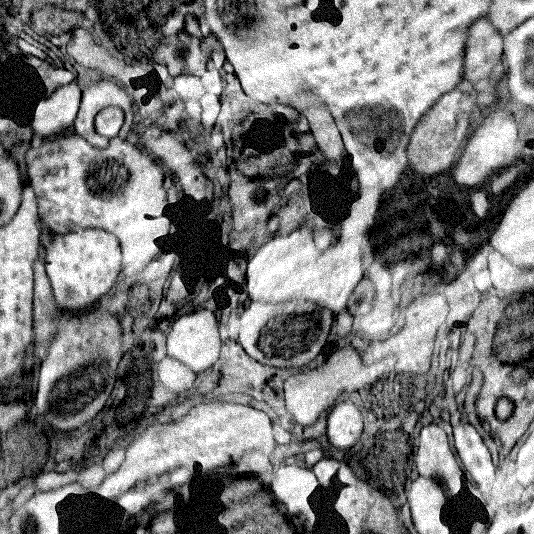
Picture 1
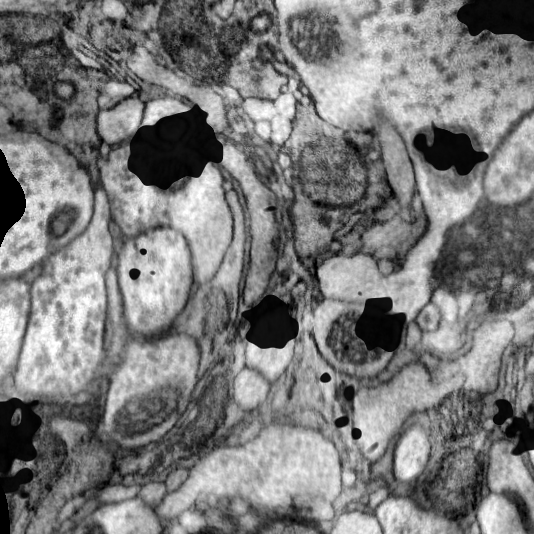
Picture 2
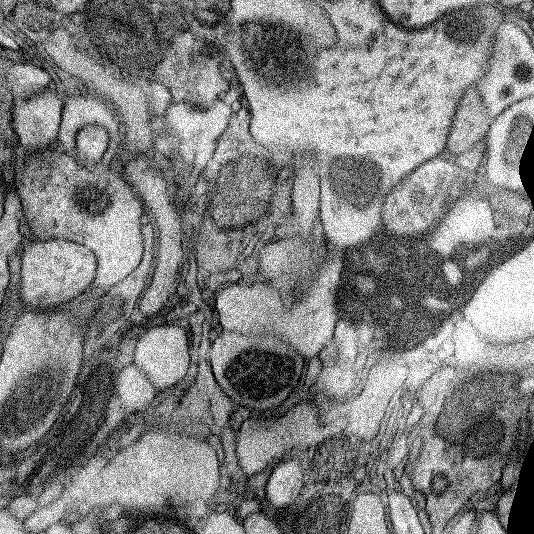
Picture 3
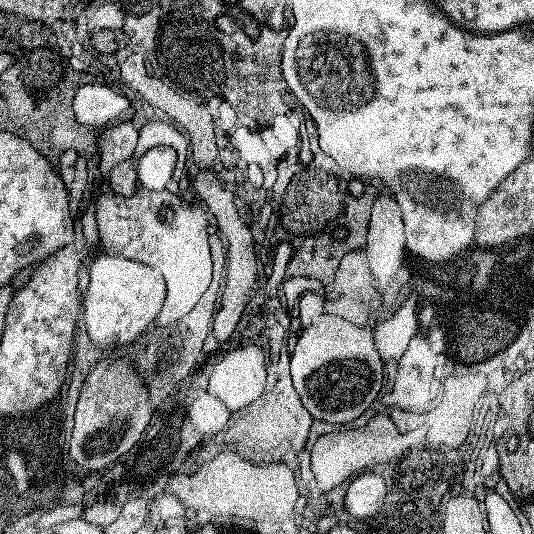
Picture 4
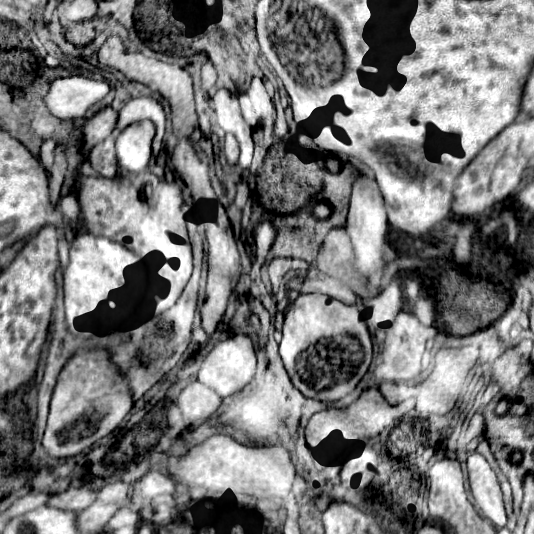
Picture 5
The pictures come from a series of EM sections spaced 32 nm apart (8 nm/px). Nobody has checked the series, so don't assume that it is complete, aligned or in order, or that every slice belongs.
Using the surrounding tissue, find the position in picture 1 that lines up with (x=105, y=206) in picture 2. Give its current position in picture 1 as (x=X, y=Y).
(x=33, y=203)

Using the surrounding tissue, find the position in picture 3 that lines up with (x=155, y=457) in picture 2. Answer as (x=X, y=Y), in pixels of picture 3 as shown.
(x=32, y=465)

